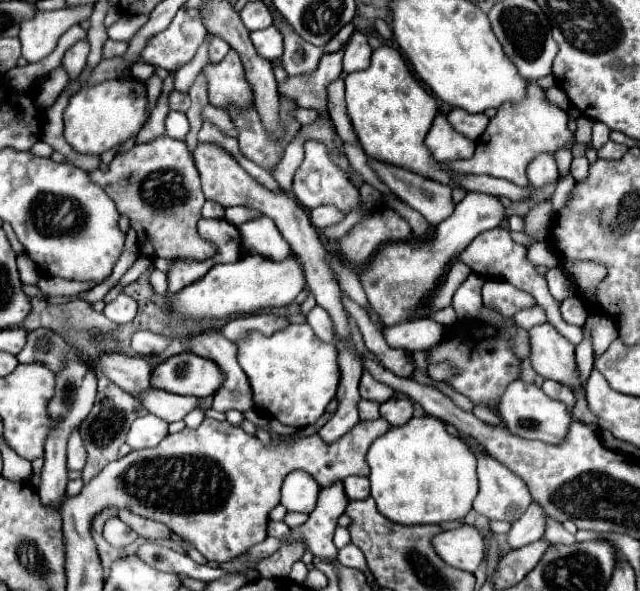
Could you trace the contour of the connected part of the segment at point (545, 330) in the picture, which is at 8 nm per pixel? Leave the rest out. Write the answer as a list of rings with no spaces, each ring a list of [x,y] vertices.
[[[550,323],[544,325],[536,325],[530,329],[530,345],[532,345],[532,353],[530,353],[530,361],[532,367],[538,375],[542,375],[544,379],[552,379],[558,383],[564,383],[566,387],[572,387],[572,393],[576,395],[576,407],[572,411],[574,419],[592,427],[592,431],[598,433],[598,423],[592,415],[592,411],[588,411],[588,401],[584,399],[584,381],[576,375],[576,355],[574,355],[574,347],[556,331],[556,327],[552,327]]]

